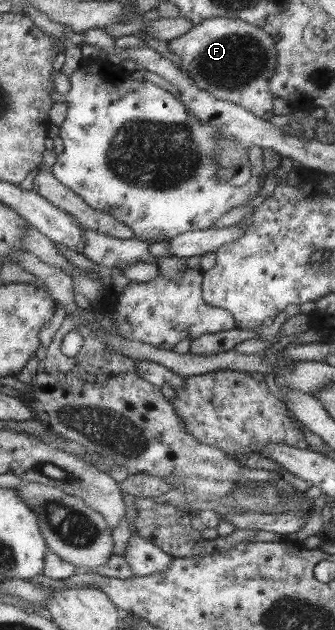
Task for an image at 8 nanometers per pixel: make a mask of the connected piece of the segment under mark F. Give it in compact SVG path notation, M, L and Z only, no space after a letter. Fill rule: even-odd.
M225 17L205 19L185 34L169 39L167 49L179 57L177 68L191 77L199 90L231 101L265 120L271 118L270 80L278 66L278 52L274 39L257 25Z

